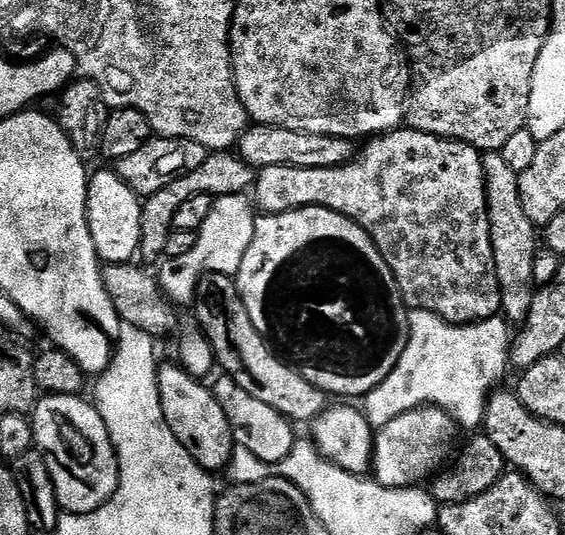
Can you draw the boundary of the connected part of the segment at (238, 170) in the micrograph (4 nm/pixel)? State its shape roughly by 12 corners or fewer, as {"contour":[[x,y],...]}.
{"contour":[[234,151],[142,201],[140,257],[166,252],[176,210],[192,195],[253,190],[256,171]]}

